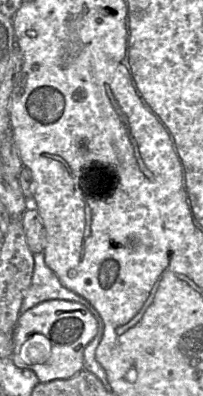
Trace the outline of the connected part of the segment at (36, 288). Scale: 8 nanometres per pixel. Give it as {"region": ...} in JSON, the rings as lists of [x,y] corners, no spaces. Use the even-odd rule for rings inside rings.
{"region":[[[44,252],[35,253],[33,275],[30,286],[24,295],[20,313],[23,314],[39,303],[53,299],[75,301],[87,307],[93,315],[97,312],[89,301],[61,283],[57,275],[47,266]]]}

